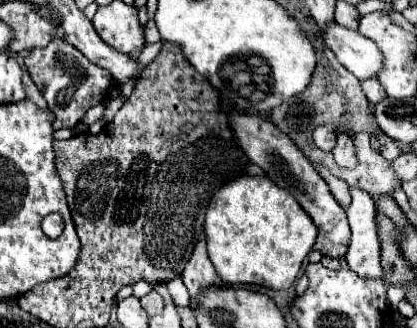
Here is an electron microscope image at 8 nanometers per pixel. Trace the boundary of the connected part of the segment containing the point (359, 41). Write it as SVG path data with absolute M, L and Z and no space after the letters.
M331 24L321 34L325 44L335 52L337 60L359 80L369 80L383 68L383 54L373 40L367 40L357 30L347 30L339 24Z

